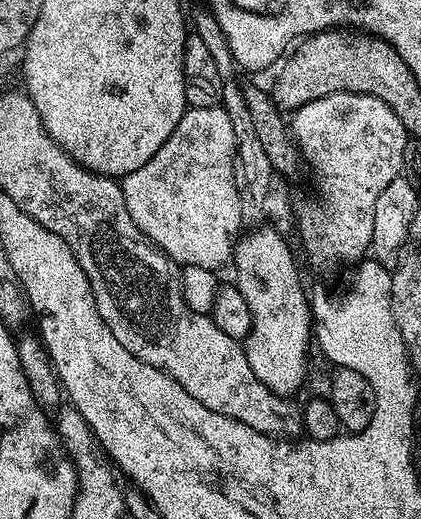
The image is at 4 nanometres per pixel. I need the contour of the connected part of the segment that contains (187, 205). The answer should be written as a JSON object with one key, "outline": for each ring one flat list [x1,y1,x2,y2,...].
{"outline":[[221,106,187,107,172,138,140,170,121,177,120,183,132,222,175,264,218,270,221,264,231,263,238,227,243,227,244,221,238,197,232,118]]}

